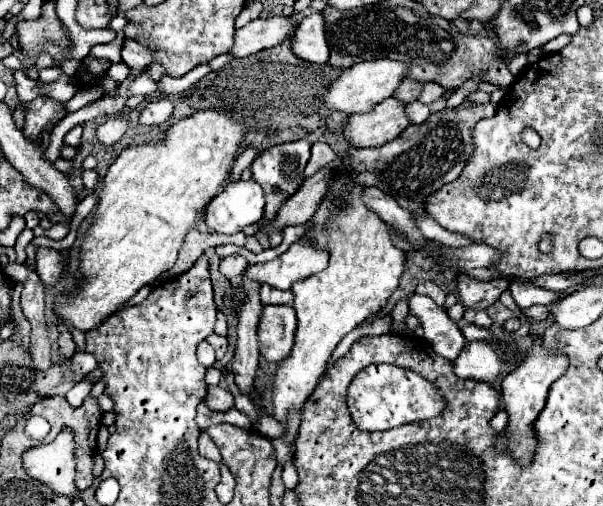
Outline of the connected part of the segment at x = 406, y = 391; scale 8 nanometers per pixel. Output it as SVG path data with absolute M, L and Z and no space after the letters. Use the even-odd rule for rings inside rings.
M386 363L371 364L365 370L361 370L349 386L347 402L349 402L351 418L355 420L357 428L367 432L389 430L415 420L435 418L445 408L435 384L423 380L423 376L411 370Z

